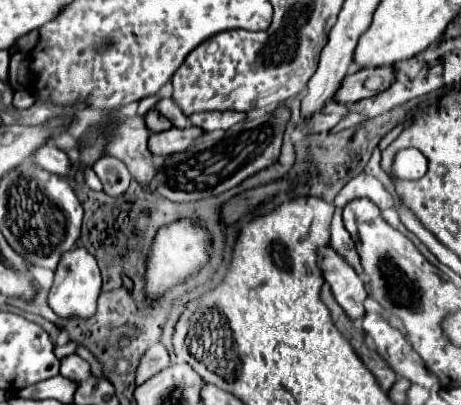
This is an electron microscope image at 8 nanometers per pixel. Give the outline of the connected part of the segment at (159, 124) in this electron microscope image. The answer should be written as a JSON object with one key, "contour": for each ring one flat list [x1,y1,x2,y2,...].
{"contour":[[149,110,147,116,145,116,145,120,147,120,147,126,149,126,151,132,163,132,167,128,173,128,173,124,165,116,161,116,159,112,155,112,155,110]]}

